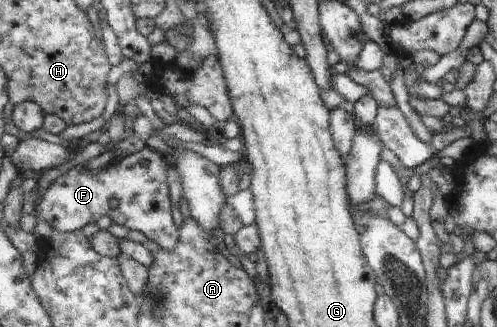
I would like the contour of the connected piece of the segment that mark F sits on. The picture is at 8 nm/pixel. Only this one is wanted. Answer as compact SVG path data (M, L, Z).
M144 147L106 167L88 169L88 163L76 165L59 176L46 189L33 189L33 205L36 213L60 233L83 231L102 217L109 217L112 223L144 233L160 248L176 249L180 229L172 217L172 201L168 187L169 159L155 149Z

